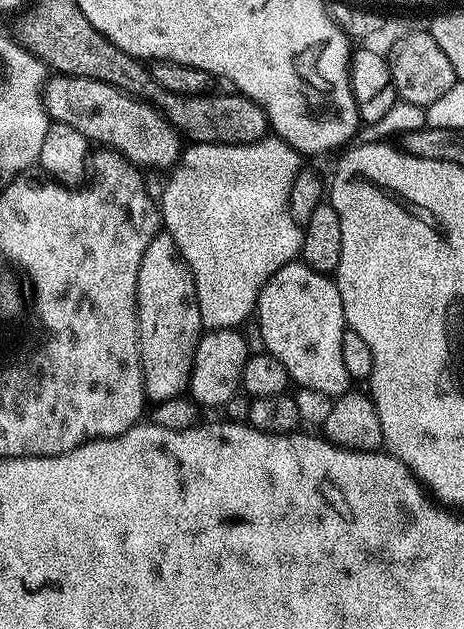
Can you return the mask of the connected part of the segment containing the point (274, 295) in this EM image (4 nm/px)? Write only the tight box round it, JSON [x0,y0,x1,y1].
[257,262,353,398]

